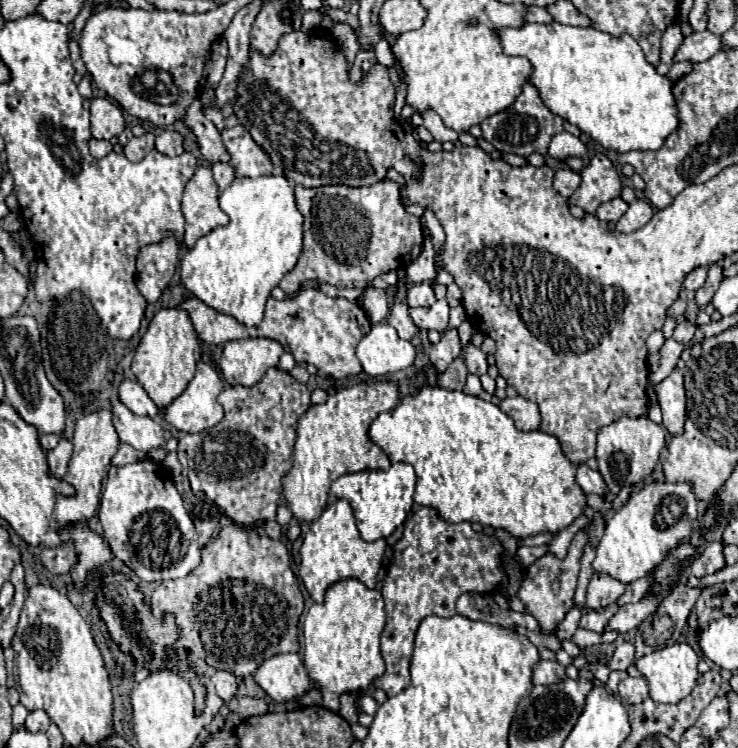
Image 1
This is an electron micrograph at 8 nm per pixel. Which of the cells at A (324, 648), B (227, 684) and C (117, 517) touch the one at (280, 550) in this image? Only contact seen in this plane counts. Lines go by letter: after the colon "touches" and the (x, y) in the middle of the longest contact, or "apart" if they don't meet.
A: touches (300, 636)
B: touches (226, 670)
C: touches (189, 572)

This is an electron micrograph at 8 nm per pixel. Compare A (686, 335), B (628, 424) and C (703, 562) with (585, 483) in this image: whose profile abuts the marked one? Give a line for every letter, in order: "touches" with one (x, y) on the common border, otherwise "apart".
A: apart
B: touches (603, 479)
C: apart

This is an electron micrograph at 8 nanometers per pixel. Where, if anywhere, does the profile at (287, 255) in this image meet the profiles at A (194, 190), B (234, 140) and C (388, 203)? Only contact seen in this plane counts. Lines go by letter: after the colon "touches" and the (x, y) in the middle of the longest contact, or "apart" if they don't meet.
A: touches (214, 227)
B: touches (255, 177)
C: touches (302, 235)

